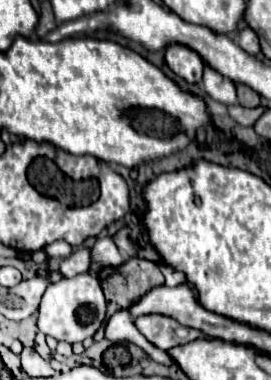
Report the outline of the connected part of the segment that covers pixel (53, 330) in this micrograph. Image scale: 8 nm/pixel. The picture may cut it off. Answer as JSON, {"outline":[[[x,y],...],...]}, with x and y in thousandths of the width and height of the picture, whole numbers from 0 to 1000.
{"outline":[[[284,724],[269,734],[225,734],[188,745],[159,776],[144,808],[144,866],[210,892],[247,903],[314,897],[321,887],[351,887],[351,876],[380,861],[395,839],[395,792],[358,729],[336,724]]]}

